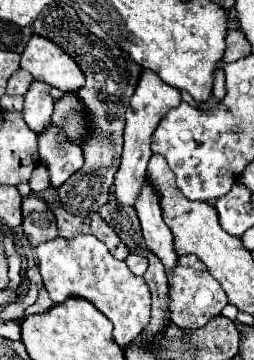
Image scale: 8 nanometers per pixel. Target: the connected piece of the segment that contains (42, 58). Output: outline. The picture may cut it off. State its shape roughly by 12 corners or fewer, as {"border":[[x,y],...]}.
{"border":[[33,36],[21,68],[61,92],[77,92],[85,76],[57,44]]}

